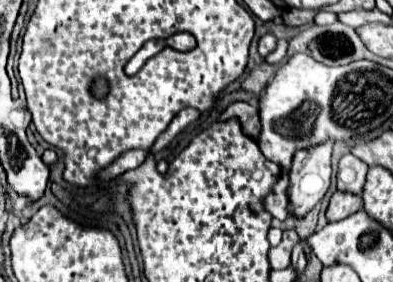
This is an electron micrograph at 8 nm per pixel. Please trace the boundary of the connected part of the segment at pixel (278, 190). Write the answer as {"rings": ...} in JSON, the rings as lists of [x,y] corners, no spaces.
{"rings":[[[283,171],[281,177],[277,179],[277,185],[273,185],[271,195],[265,197],[265,209],[277,219],[287,219],[287,215],[289,215],[287,187],[289,187],[289,173]]]}

